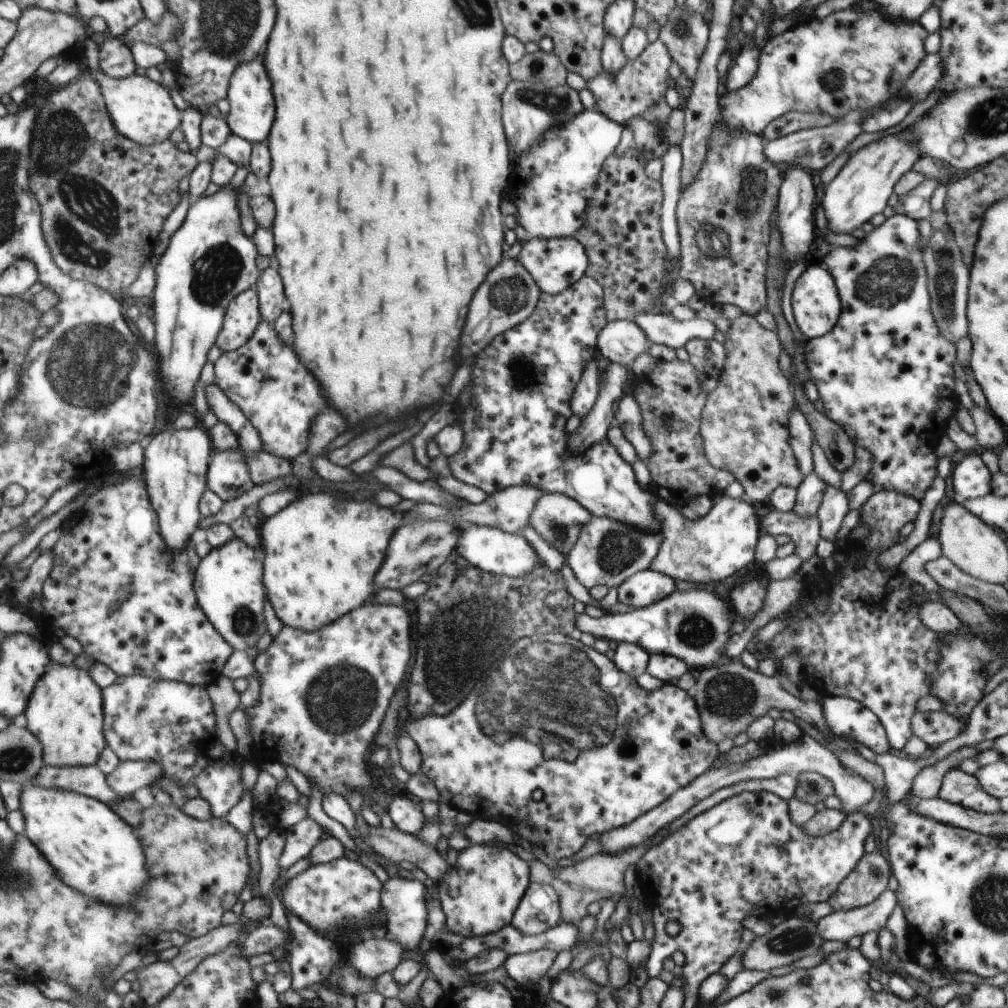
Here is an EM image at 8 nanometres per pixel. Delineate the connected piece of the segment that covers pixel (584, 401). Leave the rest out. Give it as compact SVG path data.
M594 357L582 372L582 380L578 382L576 390L570 400L570 410L578 418L590 415L599 400L600 369L597 357Z

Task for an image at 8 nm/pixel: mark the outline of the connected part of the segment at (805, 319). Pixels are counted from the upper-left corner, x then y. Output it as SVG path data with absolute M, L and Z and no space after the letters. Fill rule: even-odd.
M810 265L802 272L792 292L792 310L796 324L806 340L827 335L836 326L842 309L839 288L830 270L820 265Z

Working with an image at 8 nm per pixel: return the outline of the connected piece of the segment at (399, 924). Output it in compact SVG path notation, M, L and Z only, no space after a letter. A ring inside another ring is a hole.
M398 875L384 882L383 905L386 912L388 938L398 942L404 950L418 948L426 930L426 893L425 885L417 879L406 879Z

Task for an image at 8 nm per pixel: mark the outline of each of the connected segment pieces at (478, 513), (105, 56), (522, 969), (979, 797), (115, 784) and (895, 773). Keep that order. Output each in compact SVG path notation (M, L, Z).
M516 485L495 492L494 495L487 495L486 500L480 504L467 503L460 507L460 510L452 510L452 512L454 512L454 520L456 520L456 514L460 514L460 520L468 520L468 522L480 526L503 529L508 534L520 534L531 523L531 515L535 512L536 503L543 496L544 490L536 488L535 485Z
M108 35L101 48L102 68L112 78L125 79L136 74L138 64L133 49L118 37Z
M540 949L530 953L510 955L503 967L512 980L520 985L537 982L552 967L557 952L550 949Z
M952 767L944 776L938 798L984 814L1001 811L1000 799L988 793L976 775L967 774L959 767Z
M156 760L122 761L122 764L108 776L108 782L120 797L130 797L136 790L148 786L153 786L154 789L153 783L159 782L165 774L164 766Z
M892 752L876 755L875 762L882 767L884 772L888 806L900 802L913 792L913 783L919 776L920 770L930 765L932 761L930 754L918 758L902 758Z

